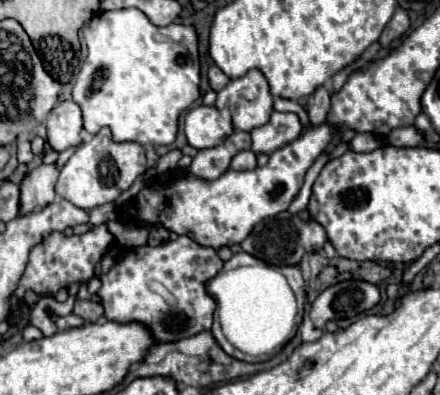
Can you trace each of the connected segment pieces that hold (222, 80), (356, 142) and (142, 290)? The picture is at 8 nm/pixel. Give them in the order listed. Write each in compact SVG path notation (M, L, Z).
M212 65L212 67L208 69L208 79L210 79L210 87L212 87L214 91L220 91L220 89L230 81L216 65Z
M358 133L350 141L350 149L354 149L354 151L374 151L378 147L380 147L380 141L370 133Z
M182 235L176 237L172 241L166 241L158 247L134 247L124 255L122 263L116 263L104 277L102 277L102 287L98 291L98 295L102 297L102 305L104 305L104 317L110 321L118 321L118 323L128 323L128 321L140 321L142 325L146 325L154 339L158 343L166 343L166 341L178 341L184 337L192 337L200 331L206 331L212 327L212 319L214 319L214 299L210 299L208 291L206 291L206 283L218 275L218 271L222 271L222 259L220 255L210 249L210 247L202 247L198 243L194 243L190 237Z

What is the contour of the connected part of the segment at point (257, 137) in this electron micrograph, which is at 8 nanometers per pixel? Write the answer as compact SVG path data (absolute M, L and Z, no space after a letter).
M274 111L266 125L262 125L250 133L252 151L270 155L270 153L282 149L286 143L294 141L300 133L302 133L302 123L296 113Z

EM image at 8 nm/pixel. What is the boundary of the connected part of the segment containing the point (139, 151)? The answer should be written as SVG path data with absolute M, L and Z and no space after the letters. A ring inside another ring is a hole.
M102 129L92 137L92 141L82 143L68 163L62 167L56 193L76 207L88 211L104 203L114 203L120 191L126 191L138 175L146 171L146 153L140 143L114 143L110 139L110 131Z

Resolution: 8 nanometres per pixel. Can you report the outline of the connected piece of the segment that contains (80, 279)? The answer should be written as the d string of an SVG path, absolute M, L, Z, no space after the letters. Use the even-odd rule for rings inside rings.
M102 223L82 235L70 235L66 237L60 231L52 231L48 237L44 237L34 249L30 251L30 261L26 265L26 271L22 279L18 281L16 291L10 297L10 309L8 309L8 323L14 325L24 307L24 295L28 291L36 295L56 295L60 289L66 289L74 283L88 283L94 277L94 269L100 263L100 259L110 249L110 243L114 241L114 235L108 231L108 225Z

